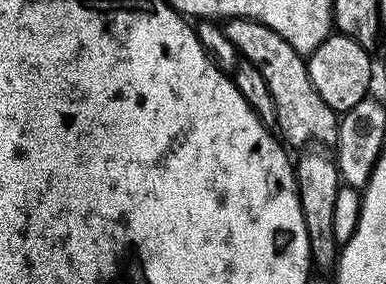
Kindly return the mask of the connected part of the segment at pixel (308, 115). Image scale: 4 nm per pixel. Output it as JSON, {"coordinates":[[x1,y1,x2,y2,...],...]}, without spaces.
{"coordinates":[[230,19,223,28,225,35,237,47,240,58,259,69,260,76,266,81,271,97,274,98,277,114,275,127,280,138,290,148,297,147,296,149,313,144,336,144,338,112,333,111,331,105,327,105,327,101,323,101,323,97,319,97,315,85,311,85,306,56,300,55,294,47,287,45,287,41,283,37,279,37,279,33,275,33,275,29,254,19]]}

